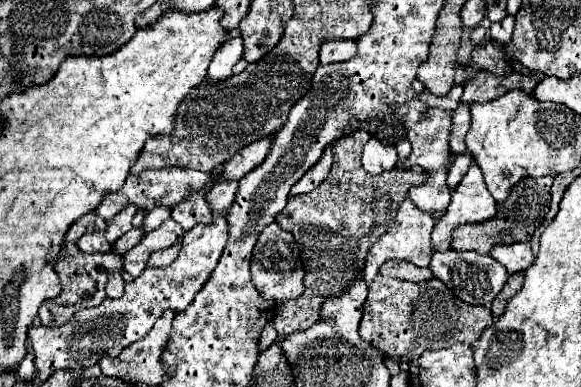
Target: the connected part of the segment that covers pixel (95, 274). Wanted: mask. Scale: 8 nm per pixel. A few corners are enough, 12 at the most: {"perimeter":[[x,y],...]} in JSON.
{"perimeter":[[62,245],[62,291],[44,301],[42,325],[60,327],[106,299],[106,279],[124,265],[118,253]]}

